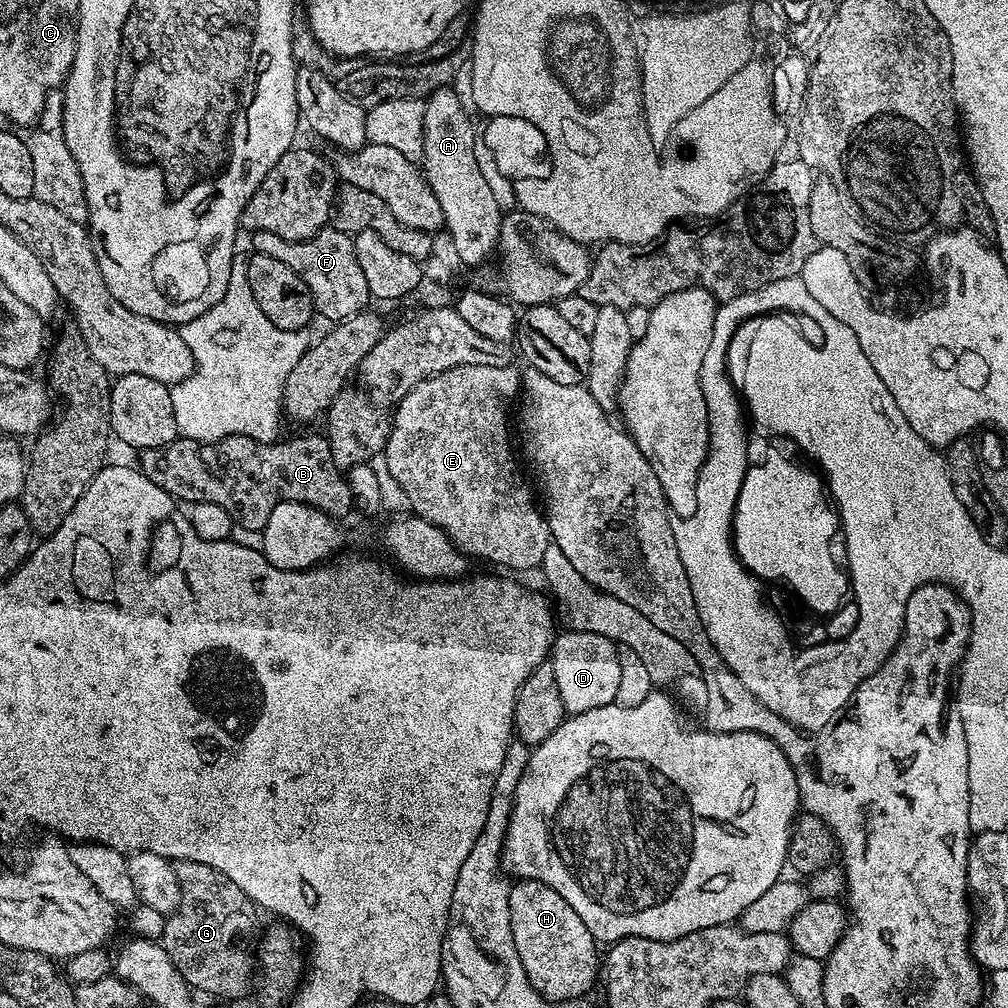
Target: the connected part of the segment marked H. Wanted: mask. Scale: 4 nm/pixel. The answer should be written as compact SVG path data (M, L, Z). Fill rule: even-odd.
M517 879L508 889L510 930L514 934L514 950L522 958L522 970L530 978L530 986L548 1000L579 1000L598 984L597 940L586 930L586 922L574 914L574 906L550 890L541 880Z

